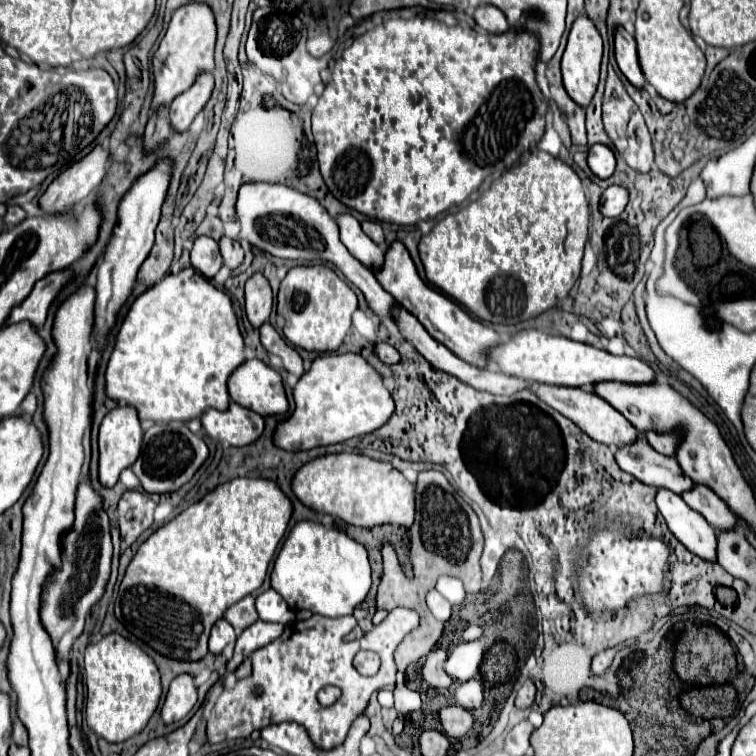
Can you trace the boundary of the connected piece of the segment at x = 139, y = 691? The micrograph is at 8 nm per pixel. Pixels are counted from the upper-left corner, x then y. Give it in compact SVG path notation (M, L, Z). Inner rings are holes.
M110 633L102 637L98 643L86 647L84 655L84 681L86 681L86 723L88 727L108 743L120 743L130 739L132 735L140 733L152 713L158 707L162 687L160 687L160 673L154 661L132 641L124 639L118 633Z

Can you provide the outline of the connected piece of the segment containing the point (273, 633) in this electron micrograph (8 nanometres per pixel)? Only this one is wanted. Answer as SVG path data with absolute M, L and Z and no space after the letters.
M256 621L250 627L244 629L244 633L238 637L236 647L234 647L234 657L228 661L226 669L228 673L234 673L234 669L246 659L250 657L256 649L272 643L274 639L278 639L282 635L282 625L278 623L266 623L266 621Z

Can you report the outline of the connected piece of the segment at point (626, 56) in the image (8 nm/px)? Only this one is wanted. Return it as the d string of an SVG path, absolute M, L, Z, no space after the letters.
M624 27L616 29L616 35L614 35L614 53L616 53L616 61L618 61L618 67L624 73L624 77L636 89L644 89L646 79L644 79L644 73L640 71L638 53L636 53L636 39L630 33L626 33Z

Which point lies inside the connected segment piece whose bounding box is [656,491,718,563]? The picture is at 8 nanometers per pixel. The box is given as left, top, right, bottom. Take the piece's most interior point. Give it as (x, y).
(689, 528)

